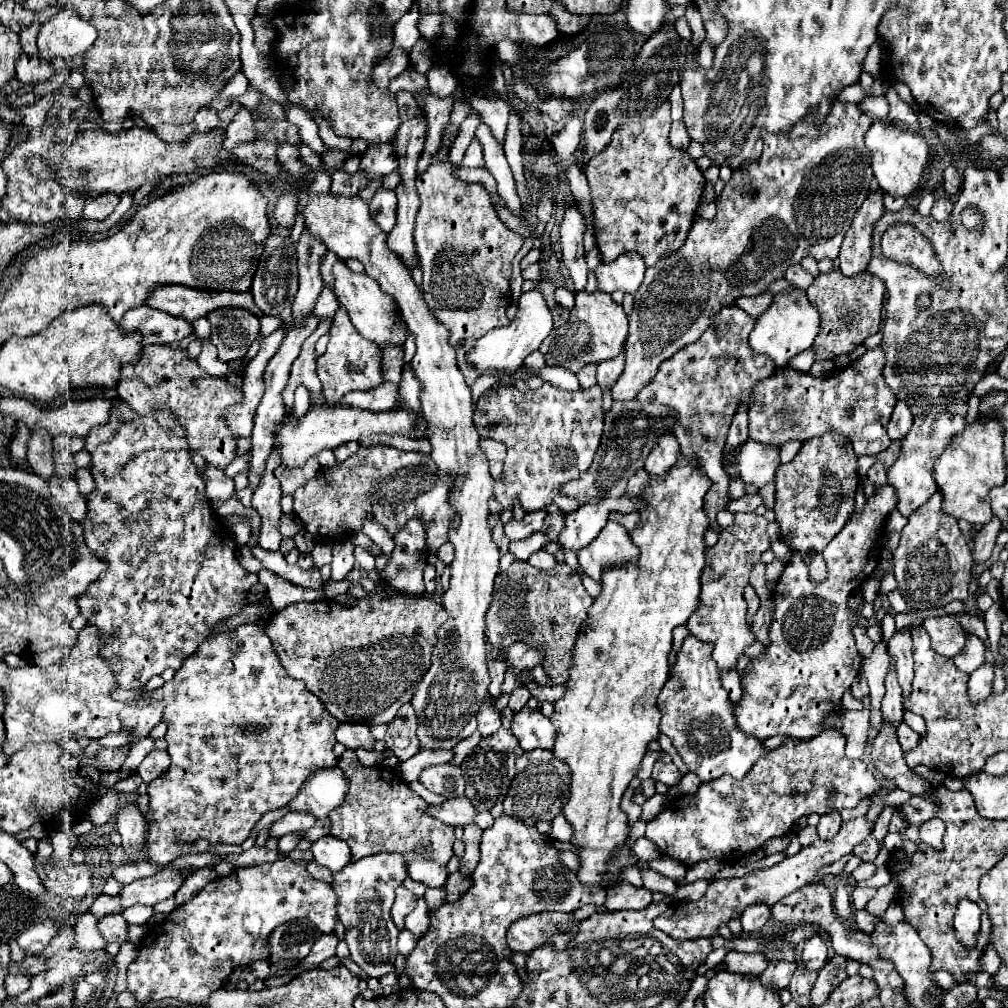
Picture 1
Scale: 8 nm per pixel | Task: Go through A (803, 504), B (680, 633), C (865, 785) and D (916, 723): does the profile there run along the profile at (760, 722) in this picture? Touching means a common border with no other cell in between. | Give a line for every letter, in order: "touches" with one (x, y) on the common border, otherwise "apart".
A: touches (822, 555)
B: apart
C: touches (805, 739)
D: apart

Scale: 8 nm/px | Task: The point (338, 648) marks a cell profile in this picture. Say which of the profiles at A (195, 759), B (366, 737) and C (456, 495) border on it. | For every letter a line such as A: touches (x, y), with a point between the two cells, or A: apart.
A: touches (297, 678)
B: touches (356, 721)
C: touches (439, 629)

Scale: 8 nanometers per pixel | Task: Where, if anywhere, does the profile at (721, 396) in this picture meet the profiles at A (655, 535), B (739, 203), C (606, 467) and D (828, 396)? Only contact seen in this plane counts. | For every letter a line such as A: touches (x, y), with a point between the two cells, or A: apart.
A: touches (708, 488)
B: touches (684, 347)
C: touches (662, 404)
D: touches (759, 381)

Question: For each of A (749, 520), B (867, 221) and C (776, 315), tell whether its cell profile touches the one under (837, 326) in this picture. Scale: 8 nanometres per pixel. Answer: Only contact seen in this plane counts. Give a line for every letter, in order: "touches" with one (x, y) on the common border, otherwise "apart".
A: apart
B: touches (849, 276)
C: touches (818, 314)

